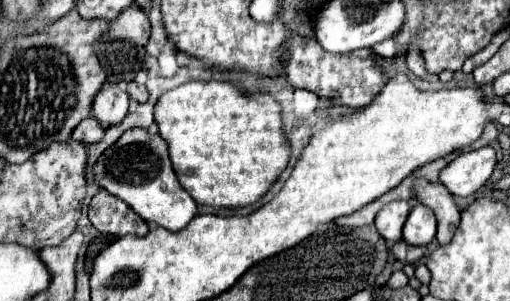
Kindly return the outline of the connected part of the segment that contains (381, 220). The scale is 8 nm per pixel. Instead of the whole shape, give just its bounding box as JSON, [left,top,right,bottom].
[374,202,410,244]

